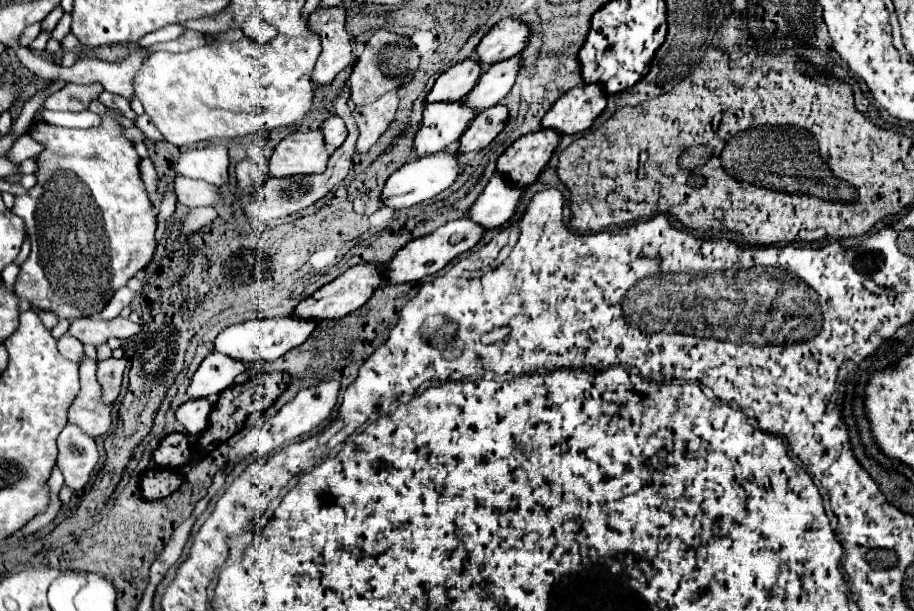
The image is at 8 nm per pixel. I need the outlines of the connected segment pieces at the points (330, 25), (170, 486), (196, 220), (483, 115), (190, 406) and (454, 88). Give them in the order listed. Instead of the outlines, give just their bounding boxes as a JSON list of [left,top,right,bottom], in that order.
[[312,8,352,86],[140,468,184,500],[182,208,218,237],[458,104,508,154],[176,398,214,436],[426,60,482,102]]

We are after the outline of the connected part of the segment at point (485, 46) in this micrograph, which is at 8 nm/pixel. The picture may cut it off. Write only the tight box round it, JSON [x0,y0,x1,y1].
[478,18,530,64]

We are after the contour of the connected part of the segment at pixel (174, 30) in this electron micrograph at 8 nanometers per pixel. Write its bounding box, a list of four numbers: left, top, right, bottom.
[138,24,185,47]

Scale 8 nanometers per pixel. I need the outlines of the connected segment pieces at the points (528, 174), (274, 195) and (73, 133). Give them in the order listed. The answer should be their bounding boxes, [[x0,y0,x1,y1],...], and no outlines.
[[498,128,560,186],[238,88,358,220],[12,110,156,320]]

